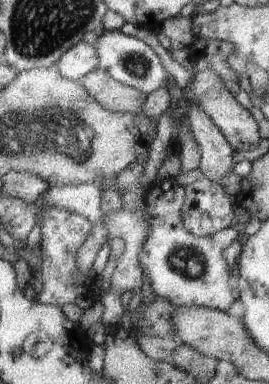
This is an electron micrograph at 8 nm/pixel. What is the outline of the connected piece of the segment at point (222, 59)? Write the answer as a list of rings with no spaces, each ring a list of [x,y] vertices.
[[[195,39],[192,44],[185,48],[188,52],[188,60],[192,64],[192,72],[197,73],[201,70],[214,70],[218,78],[222,80],[224,88],[230,94],[239,90],[239,81],[236,72],[228,68],[226,57],[235,52],[235,47],[226,41],[217,39]]]

